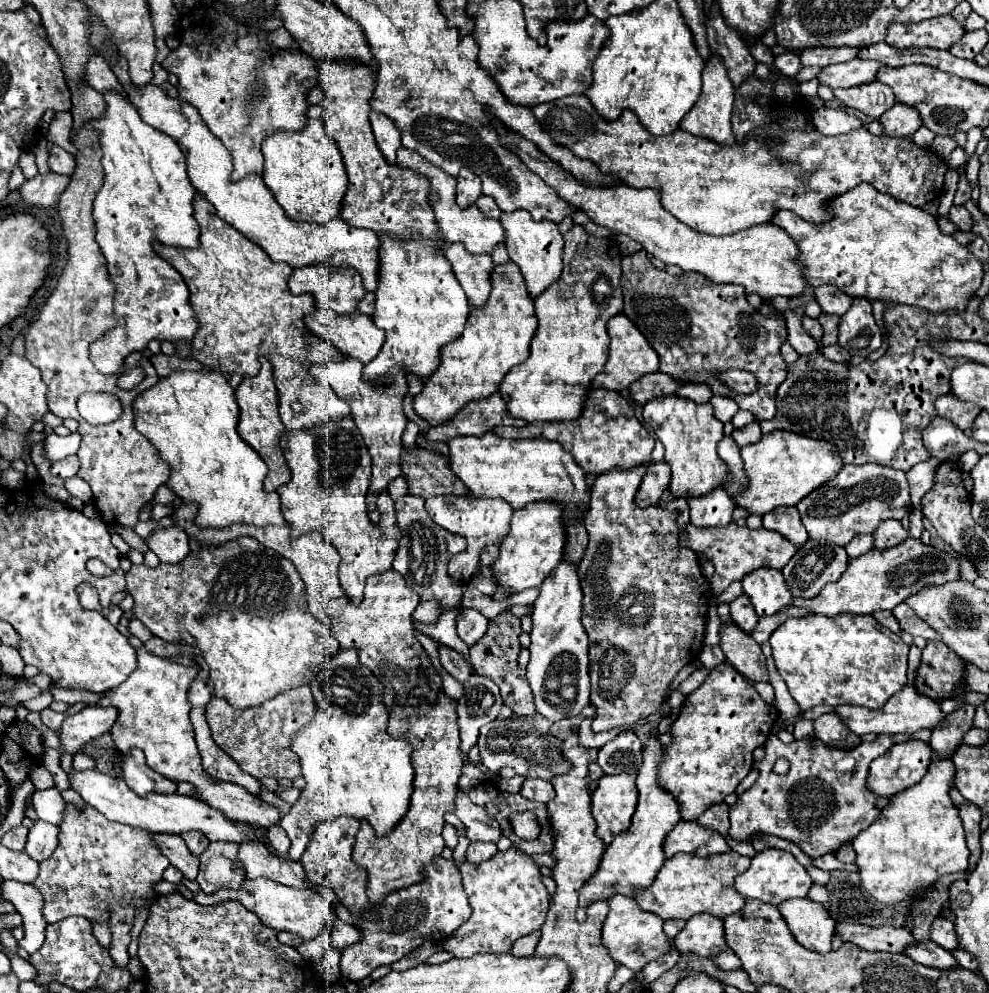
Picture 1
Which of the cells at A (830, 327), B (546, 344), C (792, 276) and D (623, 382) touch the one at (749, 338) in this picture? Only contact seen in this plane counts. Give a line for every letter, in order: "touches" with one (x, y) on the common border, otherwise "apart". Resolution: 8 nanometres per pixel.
A: apart
B: touches (620, 284)
C: touches (717, 283)
D: touches (644, 337)

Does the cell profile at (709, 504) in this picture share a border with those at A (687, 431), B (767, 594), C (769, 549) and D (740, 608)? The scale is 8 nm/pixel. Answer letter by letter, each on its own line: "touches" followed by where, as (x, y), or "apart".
A: touches (705, 493)
B: apart
C: touches (710, 527)
D: apart

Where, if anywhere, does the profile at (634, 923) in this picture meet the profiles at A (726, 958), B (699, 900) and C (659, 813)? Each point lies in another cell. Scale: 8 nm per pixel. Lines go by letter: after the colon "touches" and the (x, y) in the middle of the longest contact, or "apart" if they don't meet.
A: apart
B: touches (647, 911)
C: touches (621, 894)

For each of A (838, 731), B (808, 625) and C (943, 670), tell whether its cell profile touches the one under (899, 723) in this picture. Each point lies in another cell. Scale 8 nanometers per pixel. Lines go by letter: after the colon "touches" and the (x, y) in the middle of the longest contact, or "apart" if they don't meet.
A: touches (845, 725)
B: touches (869, 707)
C: touches (925, 695)

